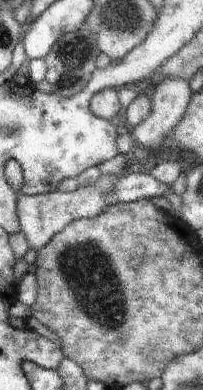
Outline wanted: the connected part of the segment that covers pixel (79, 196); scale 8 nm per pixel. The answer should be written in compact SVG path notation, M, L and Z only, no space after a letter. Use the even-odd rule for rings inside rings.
M101 175L94 183L70 193L53 191L40 195L19 195L17 201L17 216L22 226L21 232L26 236L30 249L39 250L45 246L58 232L61 232L72 220L91 218L103 212L105 207L113 204L110 200L112 188L118 181L118 176Z

